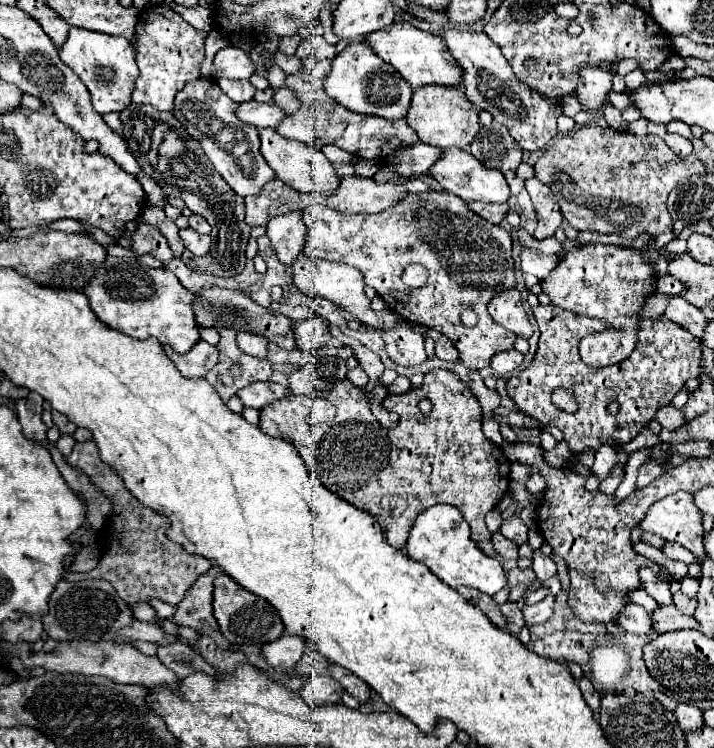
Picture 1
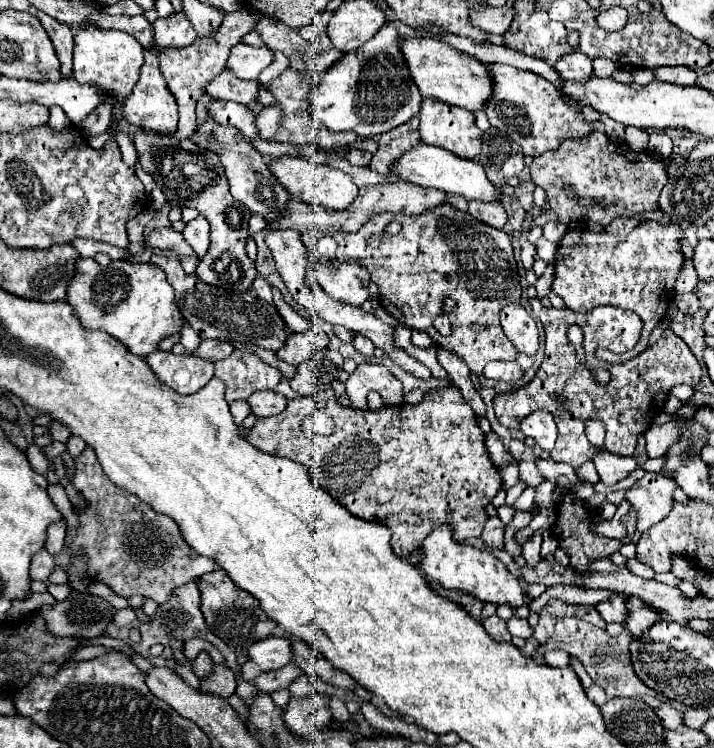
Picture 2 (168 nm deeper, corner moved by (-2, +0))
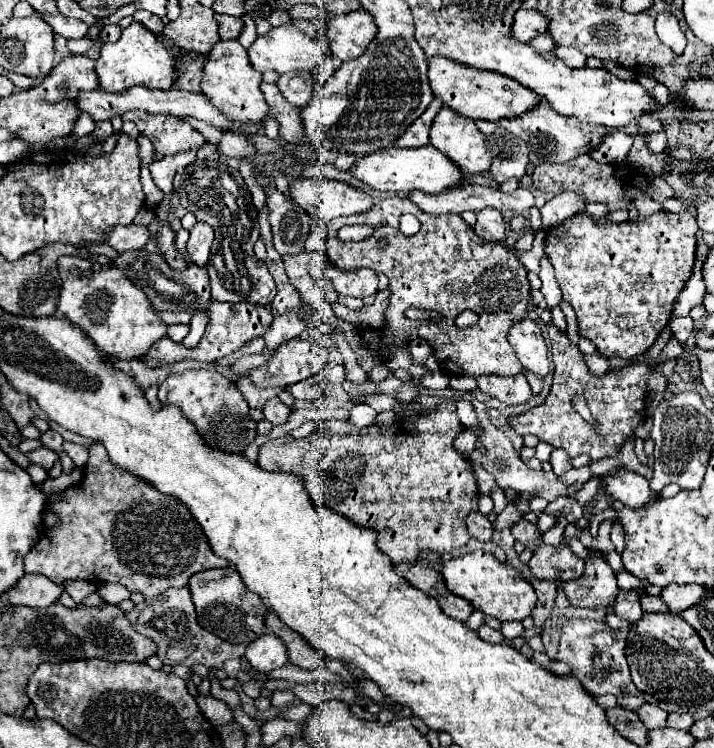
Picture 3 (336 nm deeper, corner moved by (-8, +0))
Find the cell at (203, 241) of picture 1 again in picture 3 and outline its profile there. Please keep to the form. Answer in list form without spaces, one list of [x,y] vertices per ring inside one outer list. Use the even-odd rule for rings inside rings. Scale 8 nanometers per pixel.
[[[130,224],[126,228],[114,228],[114,232],[110,232],[108,244],[116,252],[128,252],[128,250],[142,250],[148,244],[148,240],[150,232],[146,226]]]

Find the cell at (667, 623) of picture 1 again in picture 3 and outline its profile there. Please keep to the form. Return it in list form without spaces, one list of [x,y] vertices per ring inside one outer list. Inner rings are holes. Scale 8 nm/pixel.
[[[620,590],[618,600],[614,604],[614,612],[616,612],[618,618],[628,620],[630,624],[636,624],[644,616],[644,610],[640,606],[640,596],[636,592]]]

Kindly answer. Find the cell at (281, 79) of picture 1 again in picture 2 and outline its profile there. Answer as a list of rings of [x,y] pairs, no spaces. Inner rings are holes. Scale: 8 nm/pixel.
[[[274,52],[274,62],[256,78],[260,84],[266,84],[266,82],[270,82],[270,80],[274,80],[274,78],[278,78],[286,68],[288,68],[288,58],[282,54],[282,52]]]

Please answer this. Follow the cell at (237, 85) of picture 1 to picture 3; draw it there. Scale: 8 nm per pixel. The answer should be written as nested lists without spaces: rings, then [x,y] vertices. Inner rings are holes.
[[[238,38],[220,40],[214,44],[214,48],[210,50],[210,60],[206,62],[204,68],[202,94],[210,96],[210,100],[214,102],[214,106],[218,106],[220,112],[230,116],[234,122],[248,122],[248,120],[262,122],[270,108],[260,90],[260,84],[262,84],[262,74],[250,68],[250,60]]]

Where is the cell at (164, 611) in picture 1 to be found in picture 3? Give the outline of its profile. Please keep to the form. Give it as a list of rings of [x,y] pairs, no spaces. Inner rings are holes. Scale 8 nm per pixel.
[[[102,584],[102,586],[98,586],[98,592],[110,604],[120,604],[122,600],[128,600],[132,594],[128,588],[118,586],[118,584]]]

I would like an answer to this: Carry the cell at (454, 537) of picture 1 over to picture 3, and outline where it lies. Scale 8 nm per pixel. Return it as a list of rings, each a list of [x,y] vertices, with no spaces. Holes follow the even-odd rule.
[[[476,550],[442,562],[440,574],[444,576],[446,588],[452,594],[466,598],[476,610],[482,610],[486,616],[494,616],[500,620],[524,620],[526,616],[530,616],[536,604],[536,594],[530,582],[516,568],[498,562],[490,552],[484,550]]]

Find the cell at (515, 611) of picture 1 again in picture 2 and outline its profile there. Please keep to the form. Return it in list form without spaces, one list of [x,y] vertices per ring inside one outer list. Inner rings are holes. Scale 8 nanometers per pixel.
[[[490,616],[490,618],[486,618],[482,624],[484,624],[486,632],[488,632],[496,642],[510,642],[510,640],[512,640],[512,636],[510,636],[510,632],[508,632],[508,628],[506,628],[506,622],[500,620],[498,616]]]

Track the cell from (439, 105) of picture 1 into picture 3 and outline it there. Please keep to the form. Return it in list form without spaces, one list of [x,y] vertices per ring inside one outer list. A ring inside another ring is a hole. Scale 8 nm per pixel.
[[[442,106],[430,130],[430,144],[456,162],[466,174],[480,174],[490,168],[490,152],[486,136],[476,128],[474,120]]]

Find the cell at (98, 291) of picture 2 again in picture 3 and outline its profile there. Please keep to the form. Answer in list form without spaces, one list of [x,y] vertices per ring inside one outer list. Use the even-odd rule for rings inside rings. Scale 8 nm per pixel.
[[[62,256],[62,260],[60,260],[62,292],[60,292],[60,300],[58,300],[58,314],[62,314],[62,316],[70,318],[74,324],[82,326],[82,330],[108,356],[114,356],[114,358],[140,358],[140,356],[144,356],[150,350],[150,346],[154,342],[158,342],[166,334],[166,330],[168,330],[168,324],[164,324],[156,316],[154,304],[150,302],[148,294],[144,290],[140,290],[138,286],[134,286],[124,276],[122,268],[118,268],[118,266],[110,266],[108,270],[94,272],[92,276],[78,276],[78,274],[74,274],[76,266],[78,266],[78,258],[76,256]]]

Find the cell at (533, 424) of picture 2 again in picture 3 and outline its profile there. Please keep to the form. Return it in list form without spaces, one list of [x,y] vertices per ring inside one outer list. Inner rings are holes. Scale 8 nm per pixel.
[[[554,448],[550,454],[550,464],[556,476],[562,476],[564,472],[568,472],[572,468],[572,460],[570,456],[566,456],[566,452],[562,448]]]

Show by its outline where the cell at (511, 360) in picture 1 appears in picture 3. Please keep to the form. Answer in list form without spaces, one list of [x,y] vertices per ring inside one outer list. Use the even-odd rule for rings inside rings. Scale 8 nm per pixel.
[[[524,374],[516,376],[480,376],[478,388],[506,404],[522,404],[532,396],[532,388]]]

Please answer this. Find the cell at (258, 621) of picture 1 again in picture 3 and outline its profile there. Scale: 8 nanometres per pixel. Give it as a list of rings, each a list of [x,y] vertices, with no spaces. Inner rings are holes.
[[[222,568],[222,570],[206,570],[190,578],[190,592],[192,600],[196,604],[198,622],[202,628],[206,628],[212,634],[218,634],[218,638],[228,640],[232,644],[252,644],[256,638],[260,638],[266,632],[266,614],[268,608],[264,602],[250,592],[240,574],[234,568]]]

